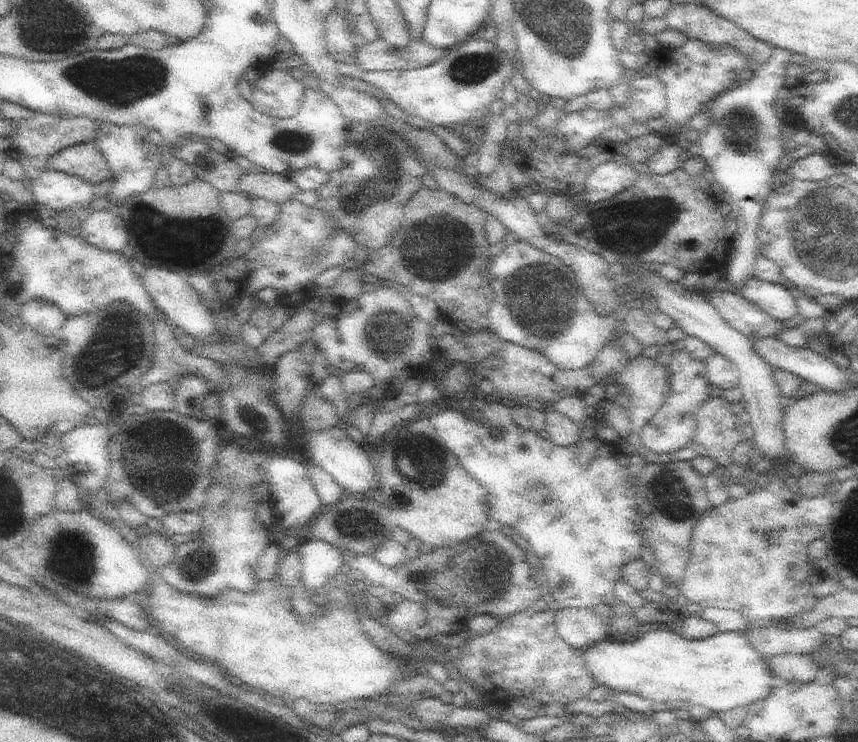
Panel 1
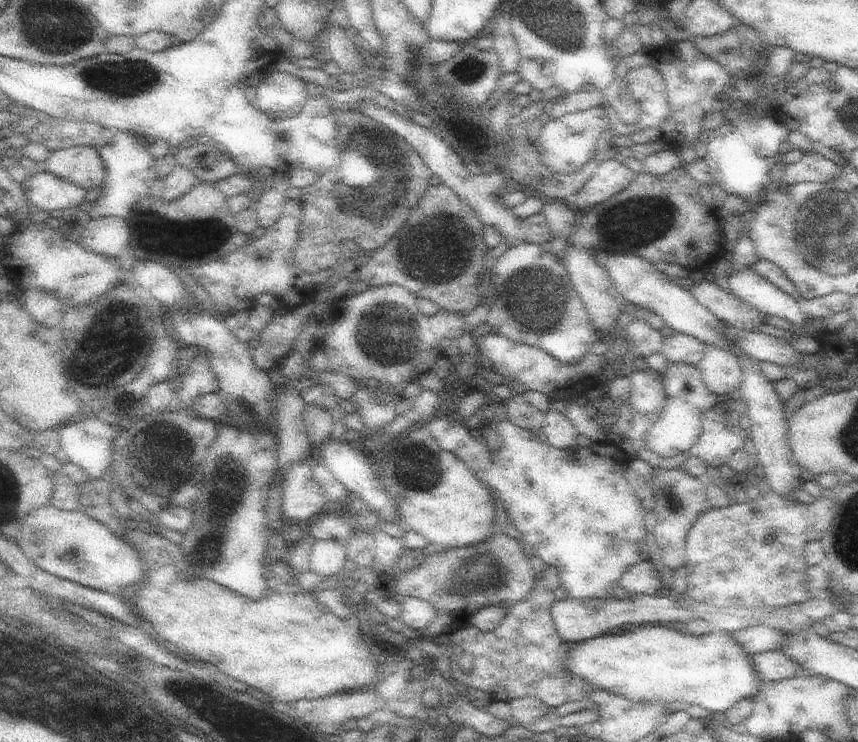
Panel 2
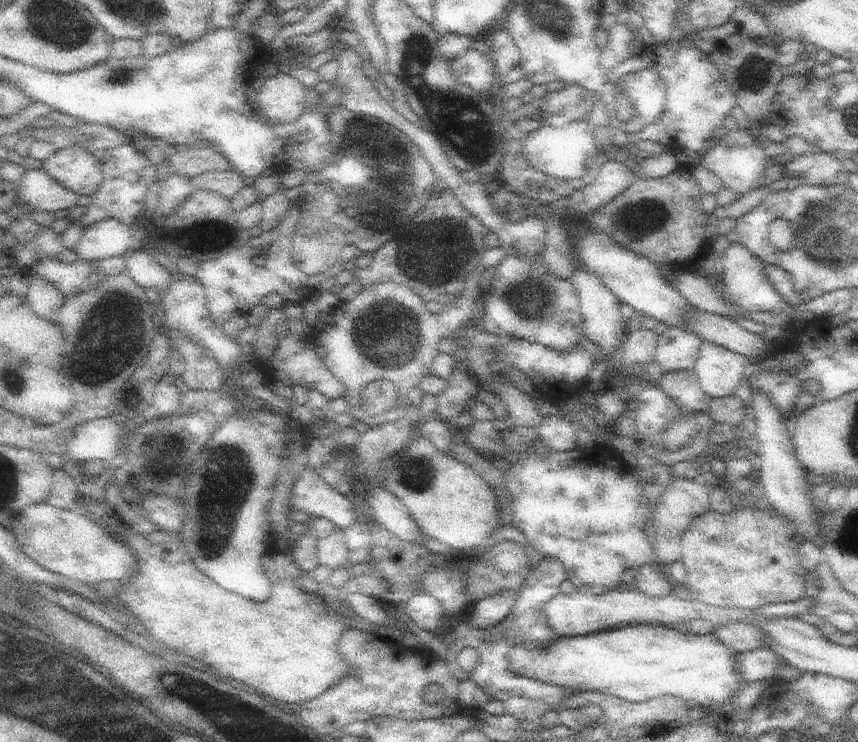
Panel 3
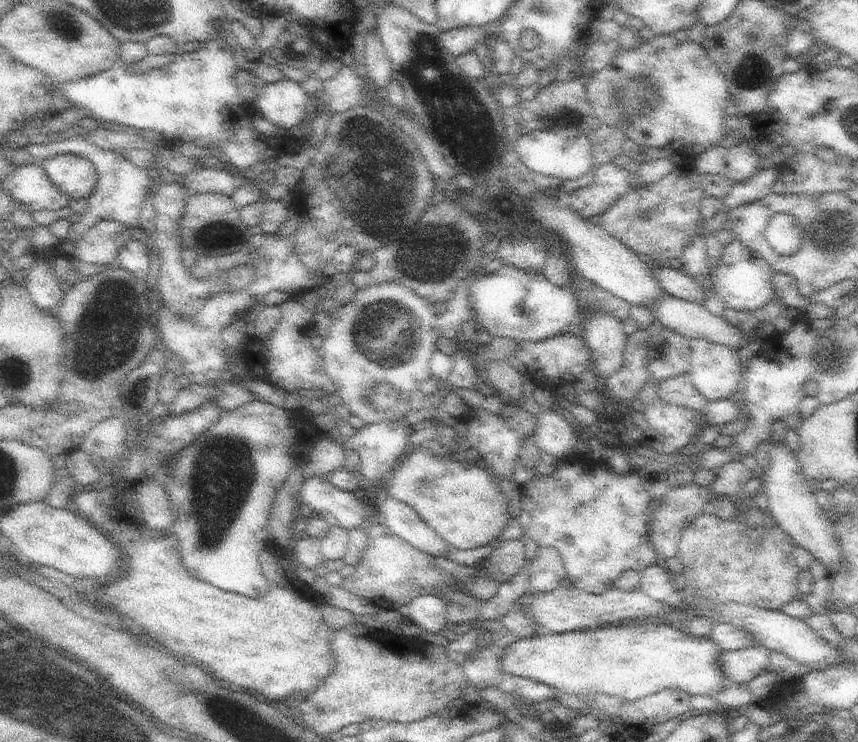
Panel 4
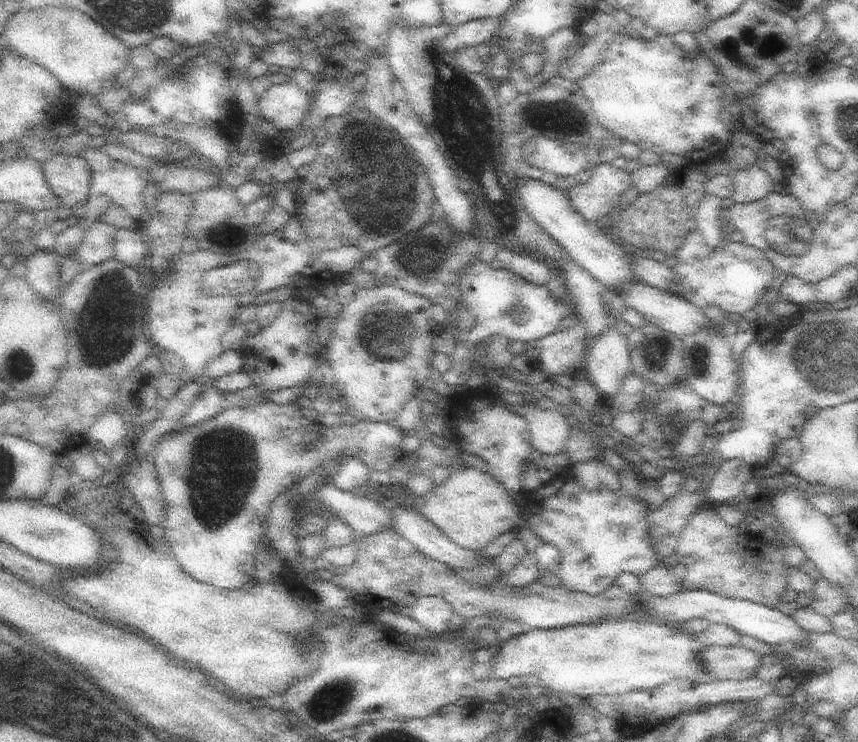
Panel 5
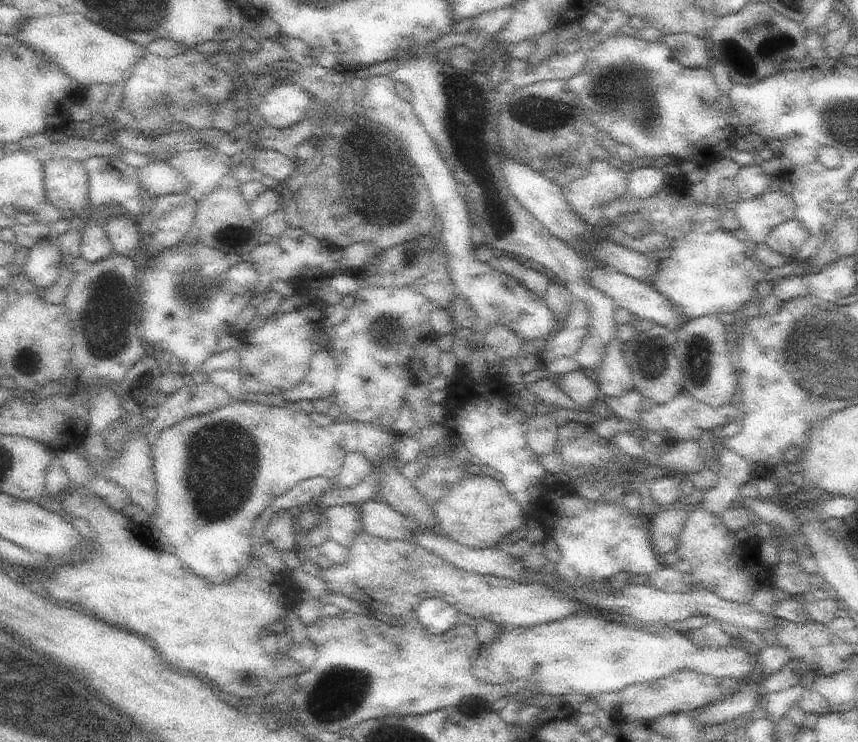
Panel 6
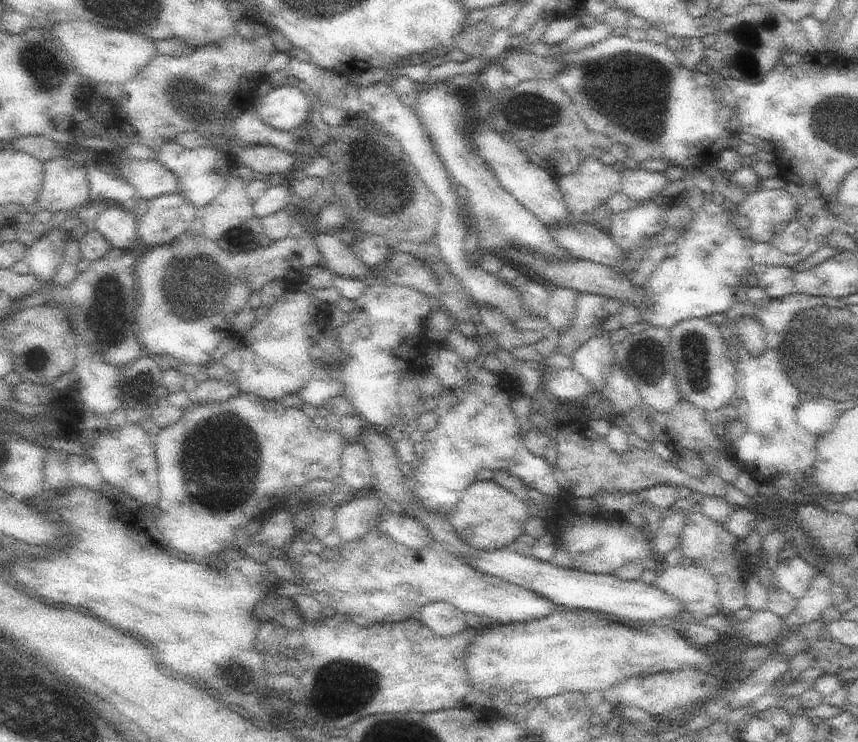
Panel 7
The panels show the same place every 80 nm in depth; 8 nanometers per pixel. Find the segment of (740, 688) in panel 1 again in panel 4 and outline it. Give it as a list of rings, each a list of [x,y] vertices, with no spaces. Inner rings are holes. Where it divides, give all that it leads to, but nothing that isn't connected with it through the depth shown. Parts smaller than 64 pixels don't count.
[[[638,620],[580,632],[550,635],[540,633],[526,640],[518,640],[506,648],[502,665],[506,674],[527,677],[534,682],[552,686],[560,694],[603,693],[620,696],[626,701],[634,701],[658,694],[662,690],[682,690],[682,692],[688,690],[692,696],[696,694],[696,696],[710,696],[713,699],[728,683],[750,683],[756,676],[760,676],[771,662],[770,652],[762,645],[754,644],[744,650],[724,652],[710,638],[699,638],[691,633],[684,634],[668,624],[654,624],[654,622],[648,624],[644,620]]]

